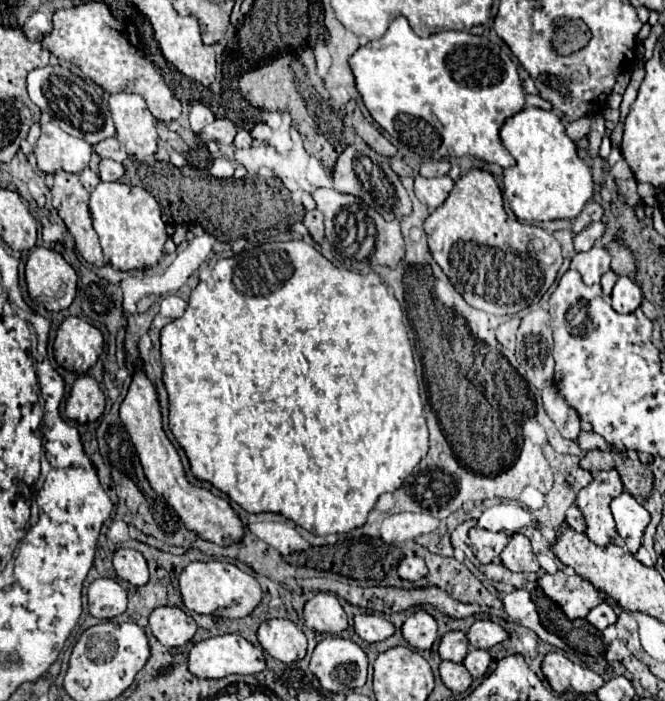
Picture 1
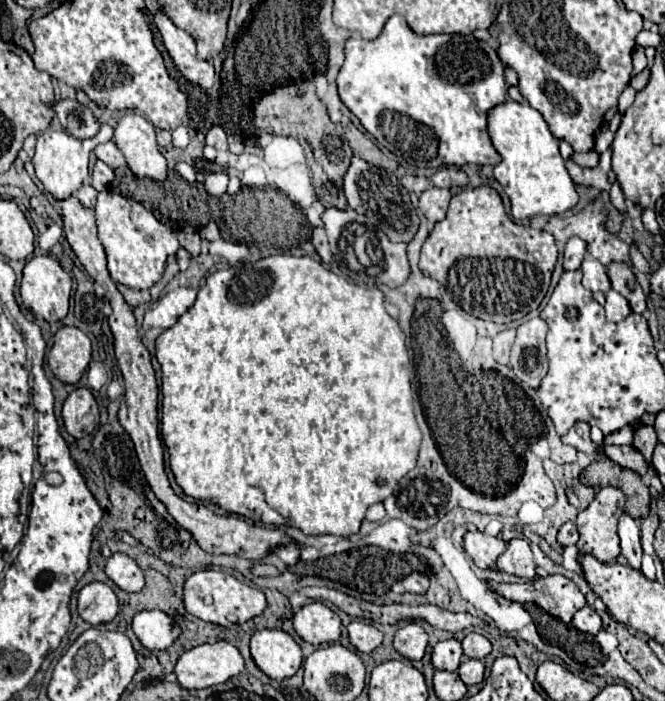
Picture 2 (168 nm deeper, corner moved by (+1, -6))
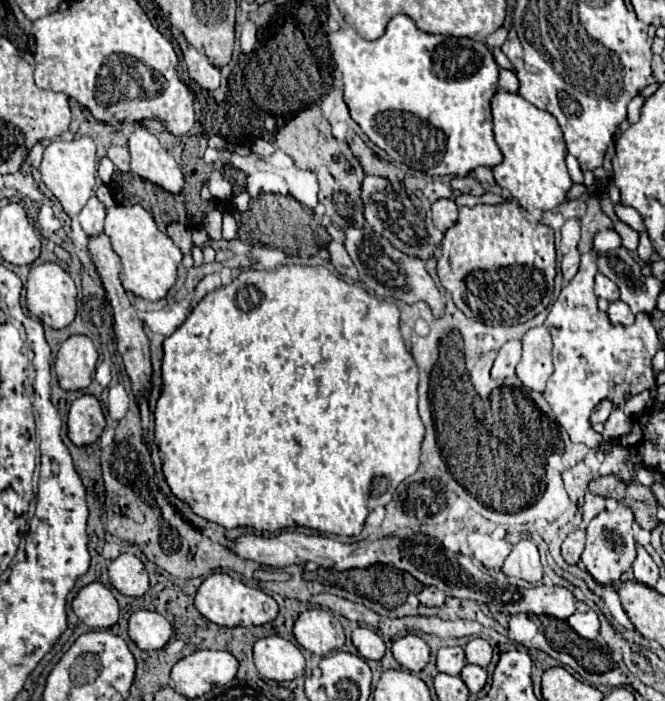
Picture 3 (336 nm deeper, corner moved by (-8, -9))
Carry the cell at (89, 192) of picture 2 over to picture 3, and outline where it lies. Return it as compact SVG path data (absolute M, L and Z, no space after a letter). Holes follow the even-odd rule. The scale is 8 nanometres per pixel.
M93 195L81 209L79 223L87 235L97 235L103 231L103 219L105 219L105 205Z

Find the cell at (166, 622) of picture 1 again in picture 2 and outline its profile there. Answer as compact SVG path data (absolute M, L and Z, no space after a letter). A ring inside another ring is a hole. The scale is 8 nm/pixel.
M142 610L134 614L132 630L148 650L166 650L180 636L180 626L160 610Z

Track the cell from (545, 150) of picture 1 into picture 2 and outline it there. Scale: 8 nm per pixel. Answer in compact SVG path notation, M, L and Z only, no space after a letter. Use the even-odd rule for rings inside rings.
M514 100L496 104L488 110L488 134L502 158L500 164L494 166L494 178L510 198L514 220L524 222L534 214L566 214L576 206L576 186L558 152L558 140L552 136L538 110L526 102Z

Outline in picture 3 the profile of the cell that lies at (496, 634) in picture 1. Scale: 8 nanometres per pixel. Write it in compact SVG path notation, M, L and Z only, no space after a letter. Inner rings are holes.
M477 637L465 645L465 657L473 665L487 667L491 663L491 657L493 657L493 647L489 645L487 639Z

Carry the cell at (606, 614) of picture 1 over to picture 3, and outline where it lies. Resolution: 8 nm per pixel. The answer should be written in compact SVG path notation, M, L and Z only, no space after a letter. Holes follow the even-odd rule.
M577 601L577 611L567 619L569 625L585 639L595 639L599 635L599 617L597 613L583 601Z

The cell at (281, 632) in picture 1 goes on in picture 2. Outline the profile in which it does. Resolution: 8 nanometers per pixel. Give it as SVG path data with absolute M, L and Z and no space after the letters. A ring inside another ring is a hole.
M258 630L250 638L250 654L256 666L272 680L284 680L298 672L302 650L284 630Z

